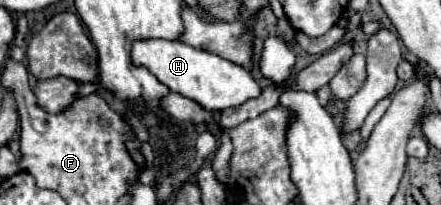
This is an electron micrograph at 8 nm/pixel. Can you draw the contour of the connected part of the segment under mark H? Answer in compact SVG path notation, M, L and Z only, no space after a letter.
M170 40L134 42L132 60L138 66L140 64L146 66L172 92L192 98L208 110L224 110L224 108L240 106L262 94L258 82L250 76L248 70L216 54L210 54L206 50L194 50L192 46L186 46L184 42L170 42Z

